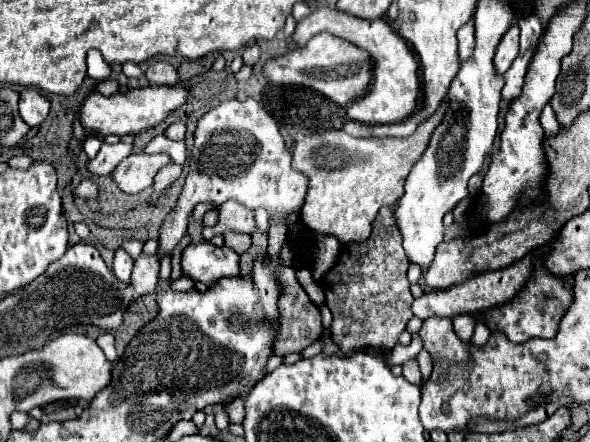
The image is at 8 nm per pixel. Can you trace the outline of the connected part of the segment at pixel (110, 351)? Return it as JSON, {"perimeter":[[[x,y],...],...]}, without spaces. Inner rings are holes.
{"perimeter":[[[102,334],[97,338],[96,342],[104,351],[106,358],[111,362],[115,362],[115,360],[117,359],[117,352],[113,335]]]}

